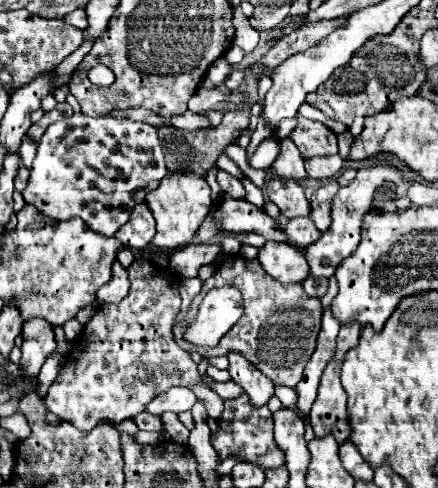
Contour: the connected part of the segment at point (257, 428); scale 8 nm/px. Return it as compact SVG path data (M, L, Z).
M242 394L236 400L224 402L224 414L218 420L218 432L212 434L212 446L216 448L218 456L224 460L230 454L236 454L240 460L248 460L258 464L260 468L280 468L284 466L284 452L274 442L272 432L272 412L268 406L252 406L248 396Z

